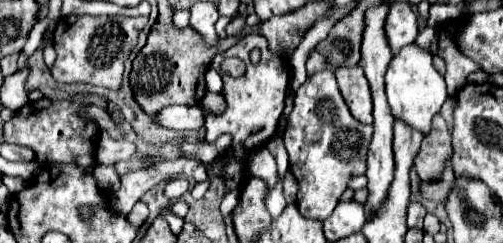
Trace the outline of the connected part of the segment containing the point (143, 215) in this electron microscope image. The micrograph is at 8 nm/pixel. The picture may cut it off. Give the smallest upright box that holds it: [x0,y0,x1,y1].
[126,201,149,227]

